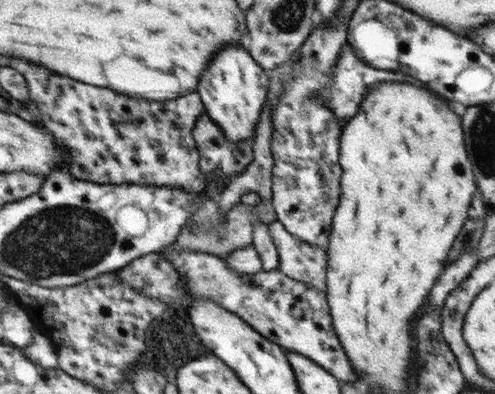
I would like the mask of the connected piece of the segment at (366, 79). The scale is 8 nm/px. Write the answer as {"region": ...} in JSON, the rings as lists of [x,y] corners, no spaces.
{"region":[[[349,41],[345,44],[345,47],[341,49],[341,53],[337,57],[337,61],[333,67],[333,80],[331,81],[331,85],[329,85],[329,87],[323,87],[321,92],[319,92],[319,96],[322,97],[323,102],[337,114],[342,129],[356,116],[356,111],[358,111],[360,101],[362,101],[362,93],[366,95],[366,91],[368,91],[372,85],[380,83],[380,81],[402,81],[402,83],[412,83],[412,85],[429,89],[428,85],[424,85],[424,83],[420,83],[418,79],[408,77],[408,75],[404,75],[404,73],[398,73],[398,71],[380,71],[377,67],[376,69],[372,69],[372,66],[369,64],[366,65],[367,62],[362,61],[358,56],[356,49],[354,49],[354,44],[354,41]]]}

